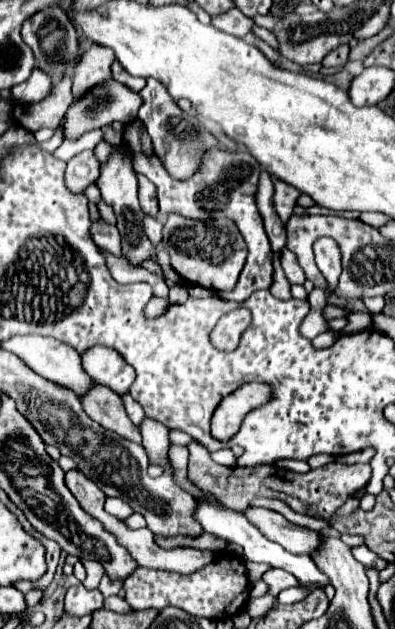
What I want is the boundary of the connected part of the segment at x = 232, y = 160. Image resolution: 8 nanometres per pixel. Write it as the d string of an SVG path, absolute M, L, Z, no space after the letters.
M140 119L130 121L130 125L126 123L126 127L124 127L124 147L132 155L134 171L144 173L156 185L160 211L162 213L178 213L178 215L184 215L184 217L190 217L190 219L228 217L238 225L238 229L240 229L240 233L246 241L248 256L244 269L240 273L240 281L230 293L220 293L220 295L224 299L230 299L230 301L244 301L254 291L268 289L272 285L274 267L272 267L270 241L266 237L262 217L260 217L256 201L254 201L258 173L260 173L258 161L248 151L226 151L226 149L214 147L214 151L206 151L206 155L202 155L200 167L190 179L178 181L174 177L170 177L170 173L166 171L166 167L162 165L162 161L154 153L152 155L142 153L142 143L140 143L142 127L144 125L142 125Z

